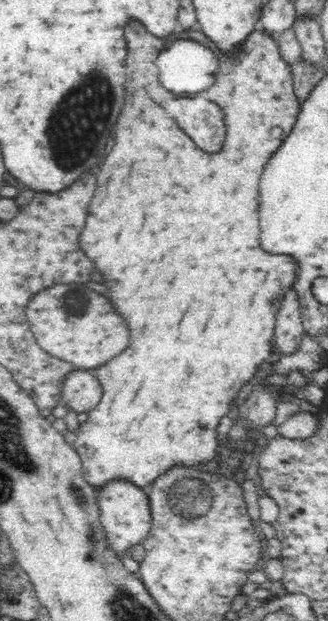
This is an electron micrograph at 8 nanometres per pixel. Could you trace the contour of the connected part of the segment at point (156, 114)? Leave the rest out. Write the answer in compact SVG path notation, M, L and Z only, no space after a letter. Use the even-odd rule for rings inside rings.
M261 27L255 28L247 37L246 40L243 40L235 50L232 50L231 54L227 56L227 54L222 54L222 52L217 52L216 58L218 58L220 64L220 72L218 75L215 75L216 82L204 90L204 92L198 92L198 94L188 94L187 96L202 96L205 99L208 99L218 105L220 108L224 110L224 123L226 123L226 142L224 142L224 146L222 146L222 150L218 152L218 154L208 154L208 152L204 152L202 148L192 148L192 140L184 134L184 132L178 132L178 123L174 122L162 122L162 106L160 106L160 102L163 102L163 98L160 100L154 100L152 102L152 92L144 92L144 104L142 104L142 98L140 98L140 104L138 106L134 106L134 94L130 96L130 98L126 98L126 102L124 102L124 108L122 108L122 114L118 116L118 122L116 122L116 126L114 126L114 146L112 146L112 150L106 154L106 158L102 160L102 164L98 166L98 174L96 174L96 178L98 178L98 188L96 188L96 196L92 198L92 202L87 207L87 214L88 220L85 220L86 226L84 226L84 230L82 230L82 234L80 234L80 246L82 246L82 250L86 252L86 256L90 258L90 260L94 260L94 264L96 264L96 268L102 272L102 276L104 276L104 280L106 280L106 286L110 288L110 298L112 298L112 302L114 302L114 306L116 306L116 310L126 318L126 324L128 324L128 328L130 328L130 344L128 344L128 348L124 350L124 352L120 352L118 356L114 356L112 360L108 360L106 364L102 364L101 367L98 367L92 370L93 374L96 375L96 378L100 381L102 385L102 399L100 400L100 404L96 406L93 410L90 410L87 415L88 419L84 422L84 424L80 424L78 428L78 434L76 436L76 440L72 444L76 451L80 452L80 458L82 458L82 472L84 472L84 478L90 482L90 484L94 484L94 486L100 486L100 484L104 485L106 482L110 482L111 480L128 480L131 484L136 485L137 487L143 487L148 485L149 483L154 482L154 480L158 479L158 476L165 474L170 470L170 468L174 468L174 466L188 466L189 468L198 468L197 465L201 463L210 462L212 459L217 459L219 456L217 449L219 448L218 444L218 433L217 427L219 422L222 418L227 416L229 413L230 405L232 401L237 401L237 394L238 390L244 386L244 384L248 382L253 382L256 377L256 372L260 369L260 366L267 364L269 361L273 360L274 357L274 348L271 345L274 339L274 326L276 326L276 314L280 310L280 303L282 302L282 298L284 295L292 288L294 284L294 280L296 277L296 261L292 256L274 256L274 254L270 254L270 252L264 252L262 250L262 246L260 246L260 226L258 226L258 204L260 204L260 200L258 200L258 196L260 196L260 190L258 190L258 184L260 184L260 176L262 176L262 170L264 170L264 166L266 166L266 162L270 160L270 156L277 151L278 146L282 144L285 138L290 134L292 127L297 119L297 114L301 109L300 103L298 103L298 97L294 92L294 81L292 81L292 69L289 64L287 64L280 55L280 47L278 47L278 43L274 40L274 37L266 31L266 29L262 29Z

